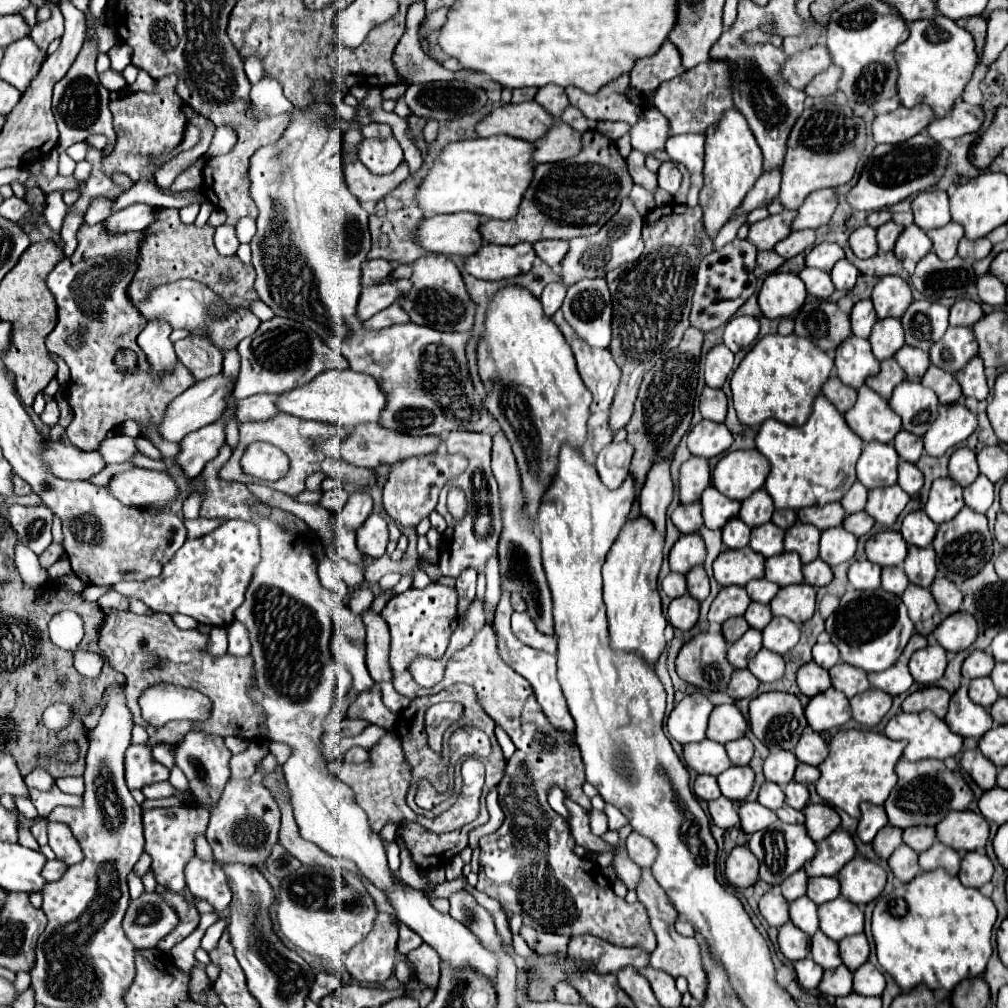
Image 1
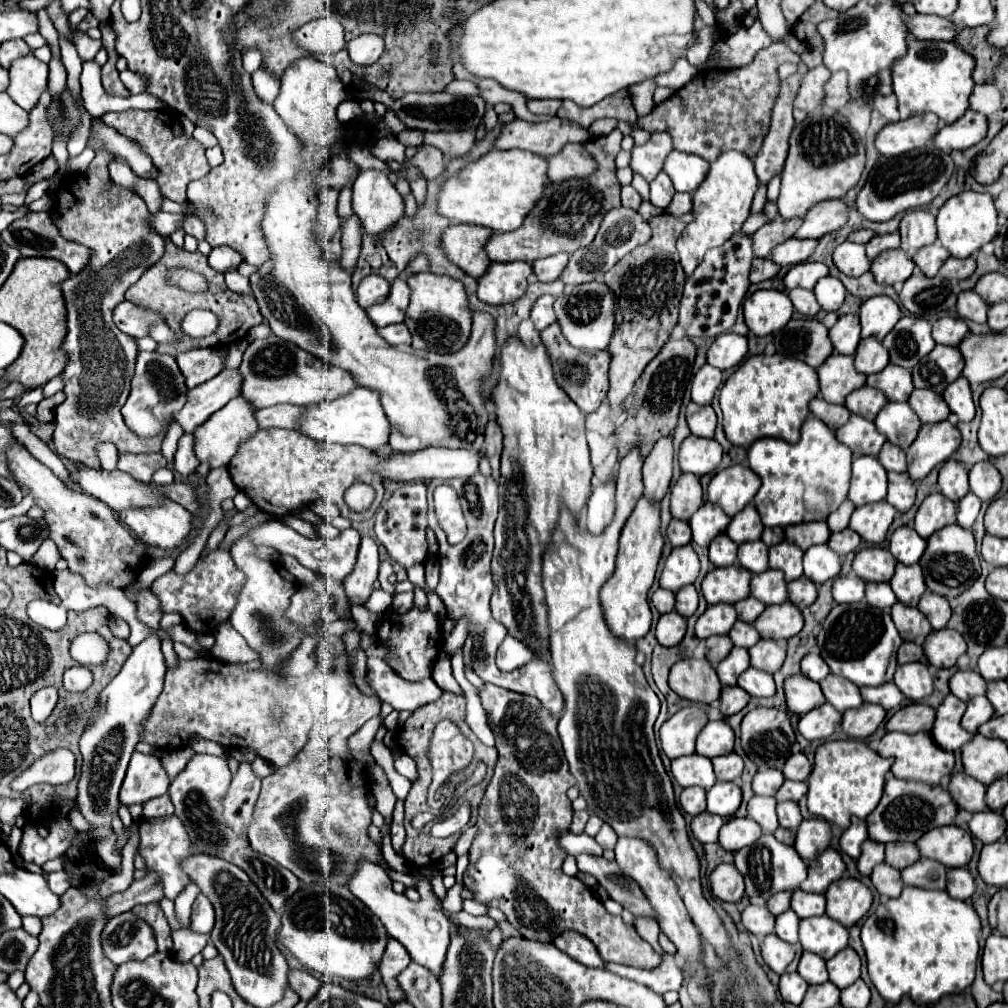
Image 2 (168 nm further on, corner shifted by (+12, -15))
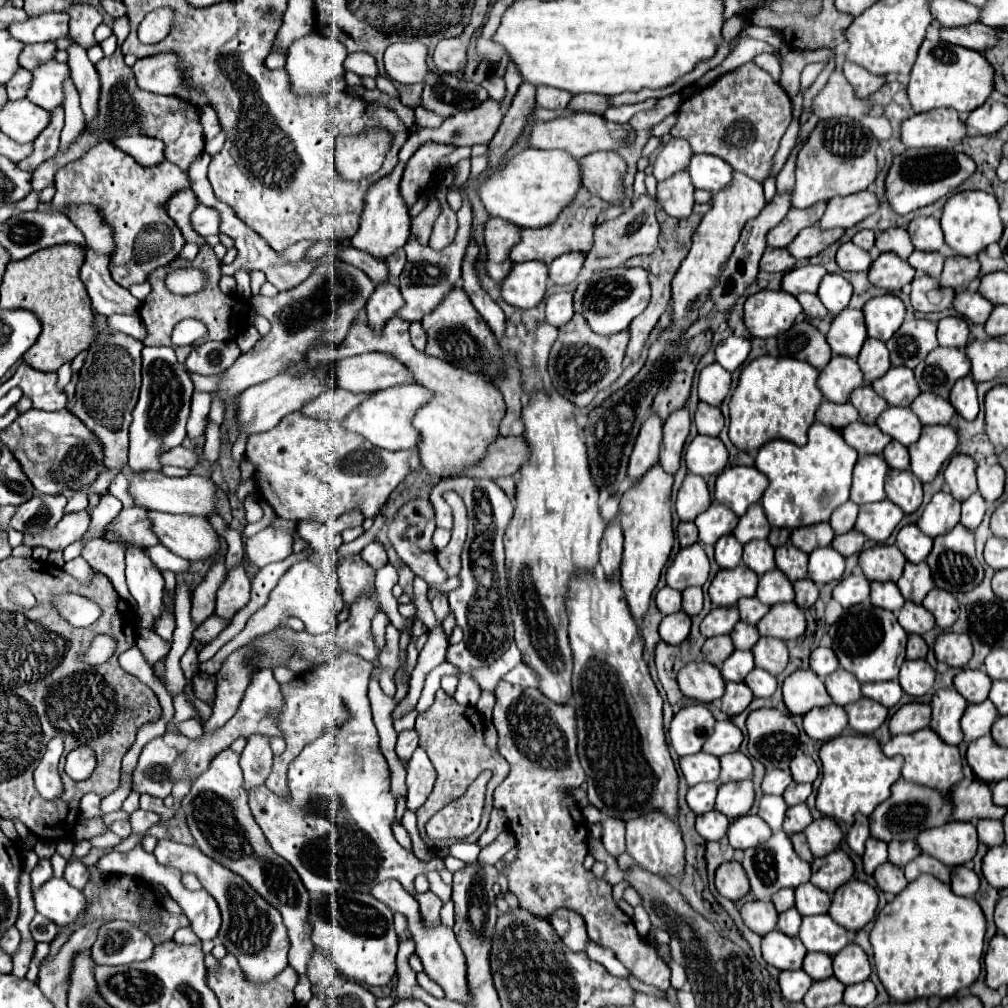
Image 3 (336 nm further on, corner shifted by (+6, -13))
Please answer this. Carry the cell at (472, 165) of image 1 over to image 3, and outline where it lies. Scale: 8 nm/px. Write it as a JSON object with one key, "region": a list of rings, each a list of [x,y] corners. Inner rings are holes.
{"region":[[[528,148],[528,150],[520,152],[518,156],[514,156],[502,170],[492,172],[490,178],[480,184],[480,198],[486,206],[486,210],[496,218],[500,216],[504,220],[510,220],[510,222],[518,224],[520,228],[544,228],[544,226],[550,226],[552,222],[556,222],[556,218],[560,216],[560,210],[564,210],[576,198],[580,186],[582,186],[582,166],[566,150]]]}

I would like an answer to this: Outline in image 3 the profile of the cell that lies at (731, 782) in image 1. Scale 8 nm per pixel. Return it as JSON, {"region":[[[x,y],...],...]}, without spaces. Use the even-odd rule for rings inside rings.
{"region":[[[740,780],[740,782],[728,782],[718,788],[716,798],[716,810],[728,816],[730,820],[740,818],[748,814],[754,802],[754,788],[752,780]]]}

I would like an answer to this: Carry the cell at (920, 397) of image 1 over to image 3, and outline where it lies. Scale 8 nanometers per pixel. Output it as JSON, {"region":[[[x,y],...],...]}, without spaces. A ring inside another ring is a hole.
{"region":[[[896,406],[886,408],[884,414],[880,414],[880,418],[876,420],[876,426],[904,446],[914,444],[920,438],[922,430],[918,416],[910,408],[896,408]]]}

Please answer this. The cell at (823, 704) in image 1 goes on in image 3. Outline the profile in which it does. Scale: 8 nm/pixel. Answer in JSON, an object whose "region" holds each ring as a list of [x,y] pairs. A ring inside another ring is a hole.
{"region":[[[830,704],[824,708],[812,708],[804,716],[804,732],[814,740],[836,738],[848,724],[846,712],[842,706]]]}

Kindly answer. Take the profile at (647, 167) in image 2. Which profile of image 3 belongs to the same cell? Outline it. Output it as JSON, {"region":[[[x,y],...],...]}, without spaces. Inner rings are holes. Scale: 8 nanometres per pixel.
{"region":[[[672,138],[660,152],[656,164],[654,164],[654,176],[658,182],[668,180],[676,172],[688,170],[690,158],[692,158],[692,148],[684,138]]]}

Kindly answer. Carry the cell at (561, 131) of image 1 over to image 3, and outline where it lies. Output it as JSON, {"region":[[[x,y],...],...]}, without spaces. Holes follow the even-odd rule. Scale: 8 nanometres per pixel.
{"region":[[[596,152],[580,160],[584,166],[584,188],[610,204],[624,200],[624,174],[628,164],[618,152]]]}

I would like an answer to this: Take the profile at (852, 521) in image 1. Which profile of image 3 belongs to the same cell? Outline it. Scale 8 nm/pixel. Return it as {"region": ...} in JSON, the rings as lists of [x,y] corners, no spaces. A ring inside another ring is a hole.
{"region":[[[850,530],[848,534],[842,534],[842,536],[834,536],[832,540],[832,548],[836,548],[836,552],[840,552],[844,558],[856,554],[862,550],[866,542],[866,536],[858,530]]]}

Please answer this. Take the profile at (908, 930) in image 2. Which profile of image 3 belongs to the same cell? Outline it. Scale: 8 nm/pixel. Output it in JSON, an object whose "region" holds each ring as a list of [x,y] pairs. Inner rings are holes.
{"region":[[[920,874],[914,882],[910,882],[904,892],[900,892],[892,902],[888,902],[870,932],[870,942],[874,948],[874,962],[884,984],[886,992],[896,1002],[912,1002],[916,998],[950,998],[958,990],[968,988],[980,974],[980,956],[986,934],[986,918],[982,908],[974,898],[956,896],[950,884],[932,878],[932,874]]]}

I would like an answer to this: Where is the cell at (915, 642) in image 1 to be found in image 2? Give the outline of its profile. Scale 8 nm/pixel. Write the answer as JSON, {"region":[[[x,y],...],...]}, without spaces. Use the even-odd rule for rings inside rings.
{"region":[[[904,642],[902,648],[898,650],[898,664],[908,664],[908,662],[918,662],[924,658],[922,646],[914,642]]]}

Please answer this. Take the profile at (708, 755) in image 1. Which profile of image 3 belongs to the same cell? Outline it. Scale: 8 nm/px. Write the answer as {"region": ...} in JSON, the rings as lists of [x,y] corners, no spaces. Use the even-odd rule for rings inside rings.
{"region":[[[698,752],[694,756],[680,758],[682,774],[688,786],[696,786],[700,782],[714,782],[720,774],[720,760],[706,752]]]}

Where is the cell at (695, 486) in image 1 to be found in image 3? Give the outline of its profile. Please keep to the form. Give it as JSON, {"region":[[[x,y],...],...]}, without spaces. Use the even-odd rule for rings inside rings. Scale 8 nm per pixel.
{"region":[[[688,472],[678,490],[678,500],[676,500],[676,512],[680,520],[692,522],[708,506],[710,506],[710,492],[704,478]]]}

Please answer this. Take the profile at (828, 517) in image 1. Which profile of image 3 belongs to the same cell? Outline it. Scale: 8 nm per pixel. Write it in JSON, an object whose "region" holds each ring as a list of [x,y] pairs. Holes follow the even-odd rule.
{"region":[[[828,522],[796,528],[796,530],[792,530],[792,536],[790,536],[792,544],[794,544],[796,548],[804,550],[806,554],[810,554],[810,552],[816,550],[816,548],[830,546],[832,538],[834,538],[834,530],[830,528]]]}

